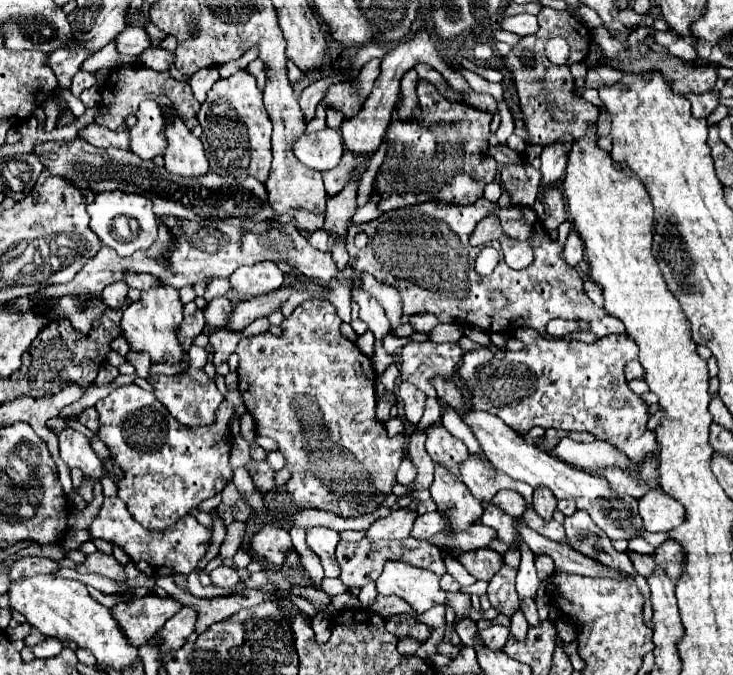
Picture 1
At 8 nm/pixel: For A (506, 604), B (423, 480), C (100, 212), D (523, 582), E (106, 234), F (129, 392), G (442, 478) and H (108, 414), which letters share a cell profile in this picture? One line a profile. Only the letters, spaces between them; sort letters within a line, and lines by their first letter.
A
B
C E
D
F H
G

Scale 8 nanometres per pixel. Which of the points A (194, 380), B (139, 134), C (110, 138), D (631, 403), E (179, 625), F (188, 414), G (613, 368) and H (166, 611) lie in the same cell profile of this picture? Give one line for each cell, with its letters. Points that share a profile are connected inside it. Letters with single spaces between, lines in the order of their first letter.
A F
B
C
D G
E
H

